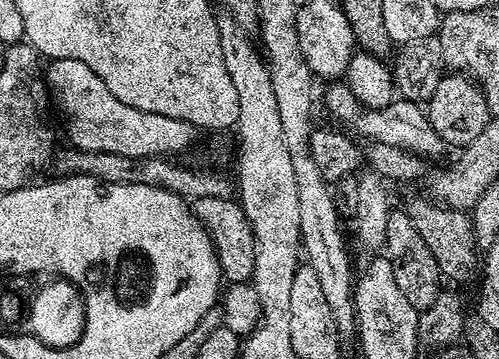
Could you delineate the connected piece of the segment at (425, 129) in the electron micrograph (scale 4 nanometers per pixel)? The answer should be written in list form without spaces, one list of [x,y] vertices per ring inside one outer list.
[[[332,82],[324,92],[324,104],[328,112],[336,120],[345,124],[345,129],[354,131],[364,140],[386,142],[389,146],[400,147],[423,158],[434,158],[447,151],[448,145],[441,138],[432,123],[428,121],[428,113],[417,101],[393,98],[389,104],[381,108],[365,108],[357,96],[348,89],[347,83]]]

